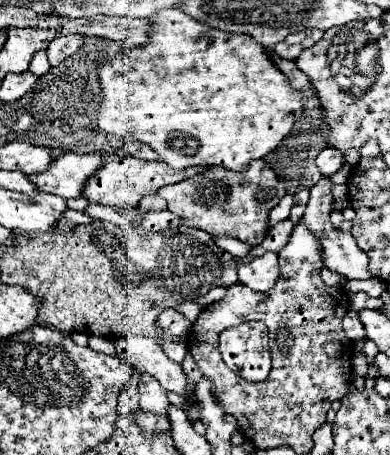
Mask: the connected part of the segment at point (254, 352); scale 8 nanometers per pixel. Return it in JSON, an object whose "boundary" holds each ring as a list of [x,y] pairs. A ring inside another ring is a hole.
{"boundary":[[[247,321],[229,327],[219,335],[219,351],[227,367],[247,381],[265,381],[271,369],[267,327],[261,321]]]}

